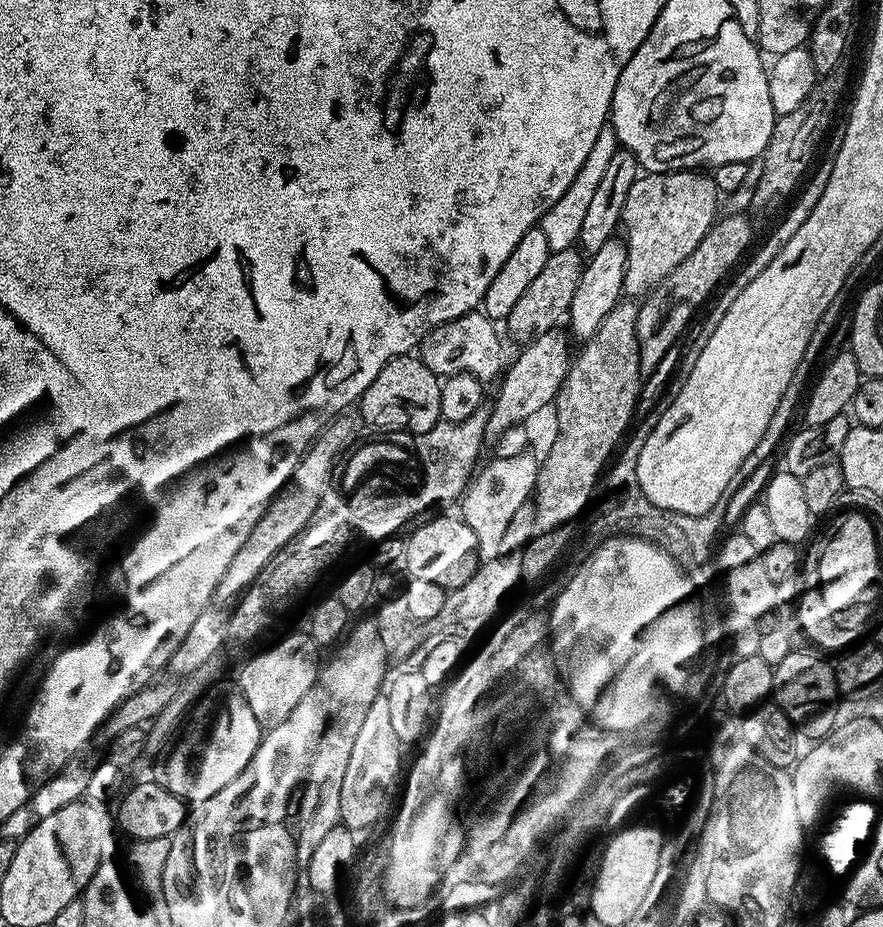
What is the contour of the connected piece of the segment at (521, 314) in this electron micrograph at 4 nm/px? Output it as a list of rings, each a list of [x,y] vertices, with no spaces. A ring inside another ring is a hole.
[[[575,247],[553,252],[548,257],[546,266],[534,278],[534,282],[530,282],[529,289],[521,298],[518,298],[517,305],[504,321],[504,327],[507,328],[509,336],[518,341],[518,344],[527,344],[533,337],[541,336],[557,327],[567,317],[585,263],[585,257]]]

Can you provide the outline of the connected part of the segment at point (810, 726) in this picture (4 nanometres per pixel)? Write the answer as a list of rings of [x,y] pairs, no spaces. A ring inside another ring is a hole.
[[[794,650],[790,654],[786,654],[786,658],[782,658],[782,662],[778,662],[778,666],[772,673],[772,690],[775,703],[780,705],[780,709],[794,721],[805,737],[819,742],[837,727],[838,689],[833,665],[831,663],[828,665],[822,657],[815,656],[815,654],[820,654],[812,652]]]

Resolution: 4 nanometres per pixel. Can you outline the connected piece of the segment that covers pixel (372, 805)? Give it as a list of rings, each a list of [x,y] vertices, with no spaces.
[[[381,694],[370,702],[366,719],[354,734],[354,747],[348,751],[346,760],[346,774],[342,774],[342,798],[338,798],[340,823],[350,831],[360,834],[363,828],[379,822],[384,803],[388,800],[388,791],[400,772],[400,752],[402,746],[390,719],[390,702],[387,695]]]

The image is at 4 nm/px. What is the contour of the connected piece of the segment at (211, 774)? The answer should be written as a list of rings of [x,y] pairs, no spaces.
[[[239,690],[214,695],[200,700],[192,708],[190,719],[182,732],[184,737],[171,745],[164,757],[169,756],[165,758],[158,775],[158,783],[163,788],[192,806],[206,798],[214,798],[222,786],[234,782],[234,778],[242,774],[250,758],[254,758],[254,750],[258,750],[262,735],[258,718],[254,718],[246,698]]]

